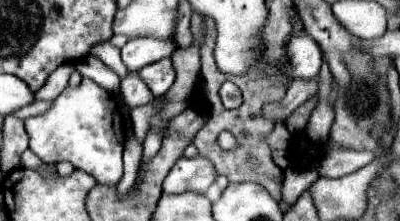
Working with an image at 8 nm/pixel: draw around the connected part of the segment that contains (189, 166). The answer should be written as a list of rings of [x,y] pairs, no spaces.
[[[201,156],[179,158],[163,182],[163,194],[179,192],[205,194],[207,188],[215,182],[215,178],[217,178],[215,166],[205,158]]]

